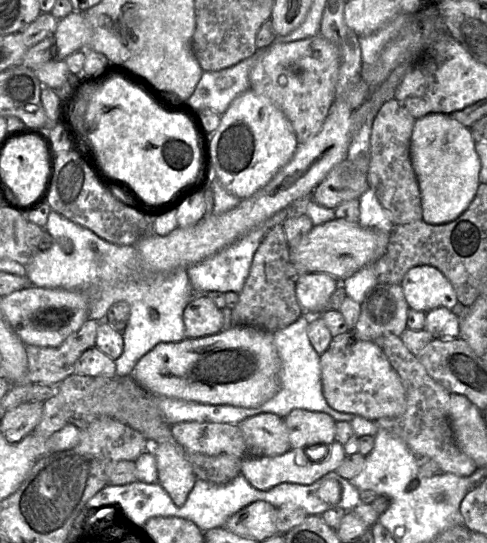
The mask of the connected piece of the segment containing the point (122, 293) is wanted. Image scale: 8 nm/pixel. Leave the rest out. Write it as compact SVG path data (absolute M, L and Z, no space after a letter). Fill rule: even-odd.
M51 210L44 228L50 233L53 243L48 250L34 251L31 260L26 265L26 276L31 284L30 286L81 292L87 297L88 319L96 321L105 320L109 308L116 302L124 301L130 307L129 320L122 331L123 352L115 360L117 376L130 376L138 360L158 343L179 342L185 339L184 309L196 295L200 295L193 291L187 268L178 268L171 272L152 272L141 261L135 245L112 244L54 210ZM61 238L68 238L71 241L70 252L65 252L61 248L59 244Z

